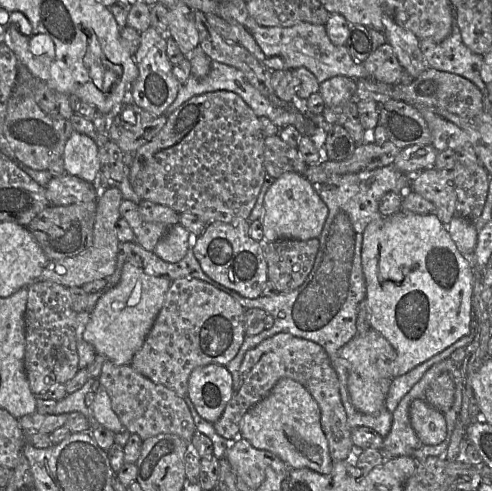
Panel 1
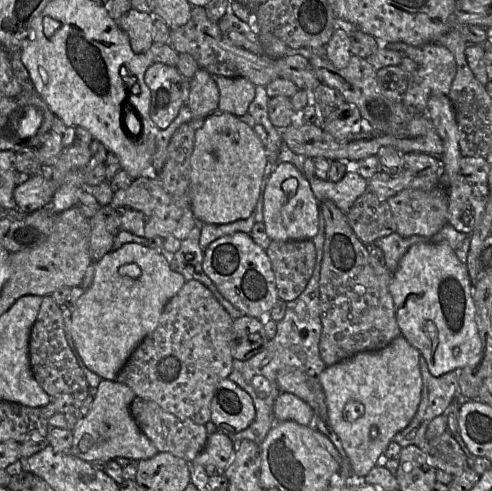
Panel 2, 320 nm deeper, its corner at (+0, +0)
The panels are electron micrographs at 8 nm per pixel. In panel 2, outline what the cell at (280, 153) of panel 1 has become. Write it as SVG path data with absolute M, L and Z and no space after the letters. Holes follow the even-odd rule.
M331 200L320 203L325 221L325 241L320 268L322 333L319 351L327 366L356 353L379 350L401 335L389 285L393 273L378 274L371 265L368 247L356 236L346 214Z

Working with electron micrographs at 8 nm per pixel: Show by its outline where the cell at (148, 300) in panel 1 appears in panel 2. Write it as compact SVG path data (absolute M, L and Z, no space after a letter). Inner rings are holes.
M126 243L95 263L93 282L78 299L71 322L74 345L87 368L102 379L115 380L137 346L156 329L165 305L185 282L181 274L171 270L162 253L138 243Z

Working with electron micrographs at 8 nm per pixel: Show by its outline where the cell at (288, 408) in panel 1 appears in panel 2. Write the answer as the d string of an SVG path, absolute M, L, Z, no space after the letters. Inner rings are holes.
M281 392L277 396L273 413L276 421L292 420L301 425L314 427L315 412L312 407L289 392Z

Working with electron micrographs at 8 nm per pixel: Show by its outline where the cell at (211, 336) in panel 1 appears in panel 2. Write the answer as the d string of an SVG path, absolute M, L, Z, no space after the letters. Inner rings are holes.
M186 281L165 305L156 329L137 346L115 380L180 419L205 425L211 421L210 404L217 385L232 372L233 321L205 285Z

